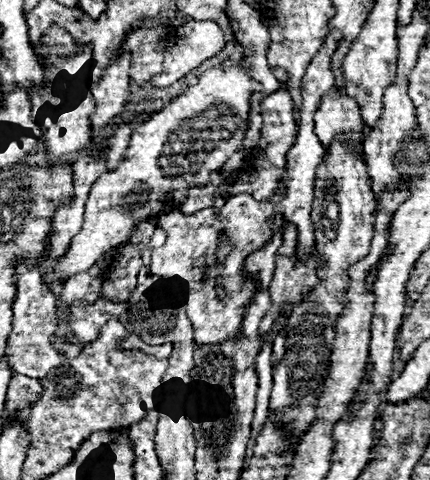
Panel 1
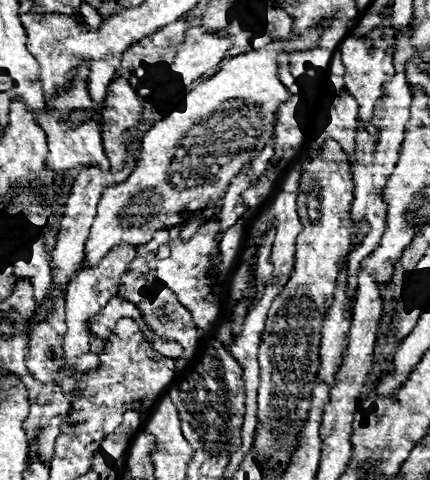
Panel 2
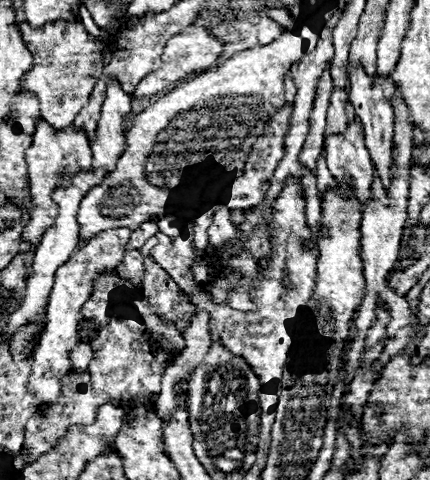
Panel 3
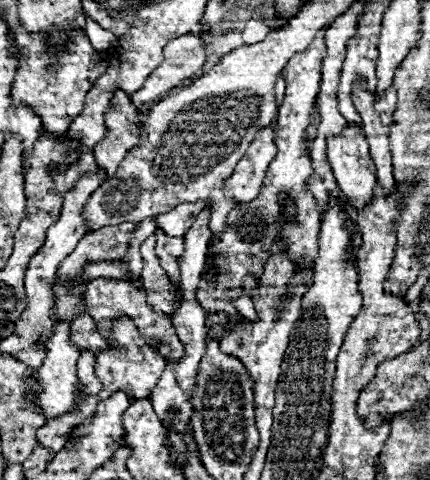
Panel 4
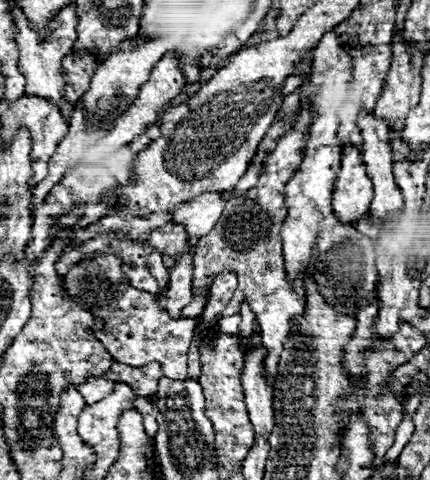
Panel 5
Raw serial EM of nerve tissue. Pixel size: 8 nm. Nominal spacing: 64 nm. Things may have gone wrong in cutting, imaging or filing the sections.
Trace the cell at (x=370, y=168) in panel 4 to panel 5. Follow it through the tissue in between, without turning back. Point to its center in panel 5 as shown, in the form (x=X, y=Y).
(x=353, y=191)

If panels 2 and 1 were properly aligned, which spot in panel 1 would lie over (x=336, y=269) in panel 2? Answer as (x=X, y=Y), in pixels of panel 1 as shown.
(x=352, y=281)

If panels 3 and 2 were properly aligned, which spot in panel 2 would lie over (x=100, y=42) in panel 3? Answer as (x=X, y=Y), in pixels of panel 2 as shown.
(x=105, y=48)

